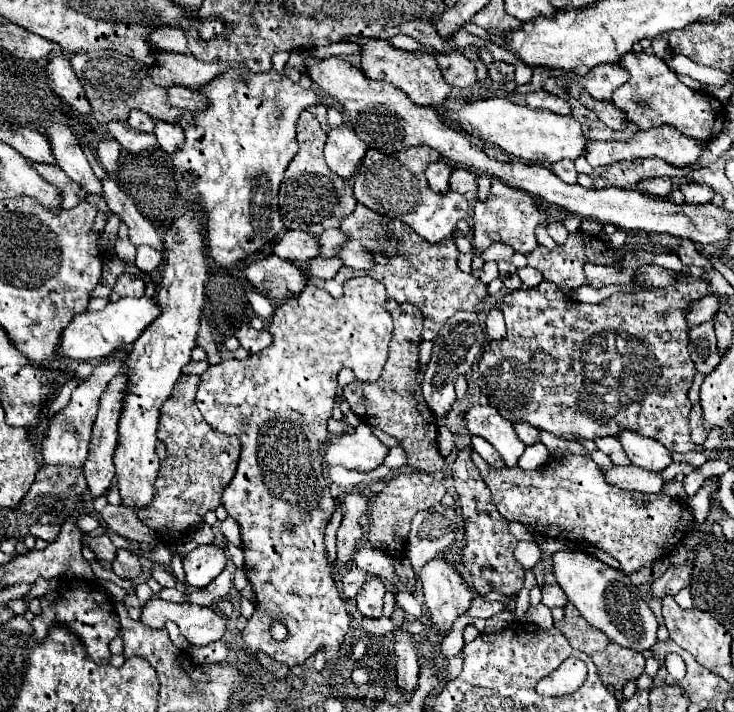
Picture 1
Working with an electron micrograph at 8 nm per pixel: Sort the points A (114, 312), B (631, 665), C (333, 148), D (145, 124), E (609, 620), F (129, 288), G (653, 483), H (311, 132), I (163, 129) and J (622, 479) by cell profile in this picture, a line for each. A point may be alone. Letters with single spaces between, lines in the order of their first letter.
A
B
C
D
E
F
G J
H
I

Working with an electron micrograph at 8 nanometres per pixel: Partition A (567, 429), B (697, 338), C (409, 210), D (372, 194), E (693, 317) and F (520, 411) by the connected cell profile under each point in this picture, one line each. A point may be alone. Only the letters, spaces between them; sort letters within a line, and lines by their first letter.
A F
B
C D
E

